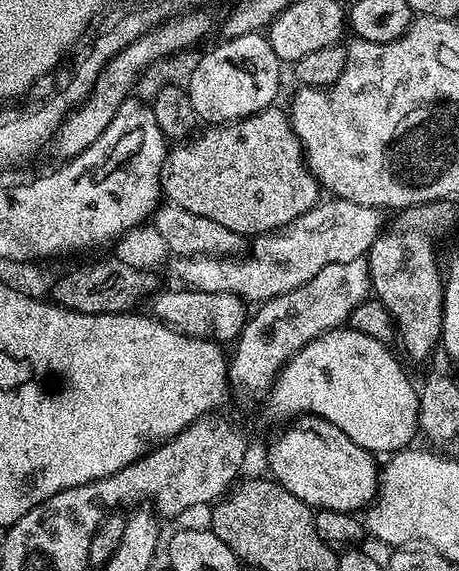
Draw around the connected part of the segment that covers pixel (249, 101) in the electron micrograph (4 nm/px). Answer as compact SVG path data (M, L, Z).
M250 32L232 40L224 39L222 43L209 49L192 66L191 77L185 81L196 117L207 126L222 126L256 116L272 107L279 96L281 61L273 54L273 46L263 32Z

